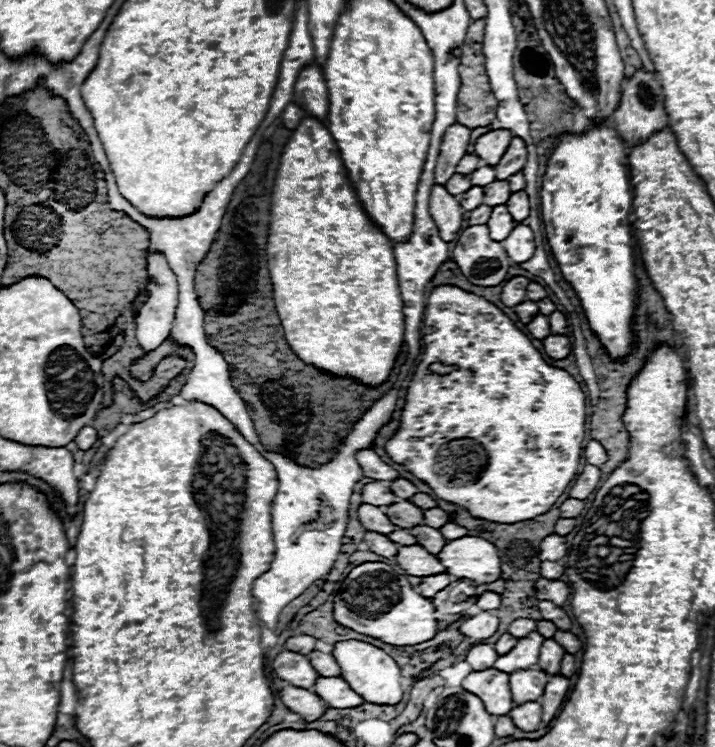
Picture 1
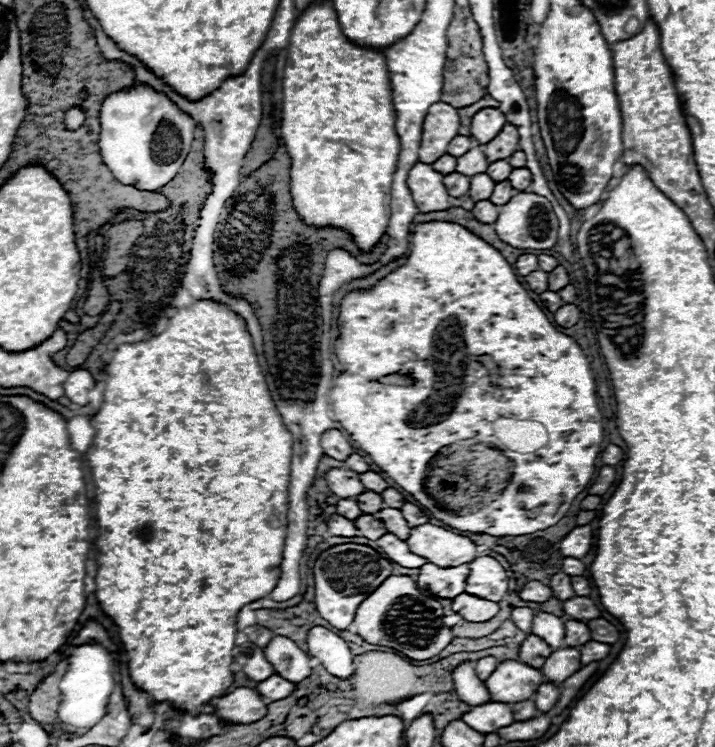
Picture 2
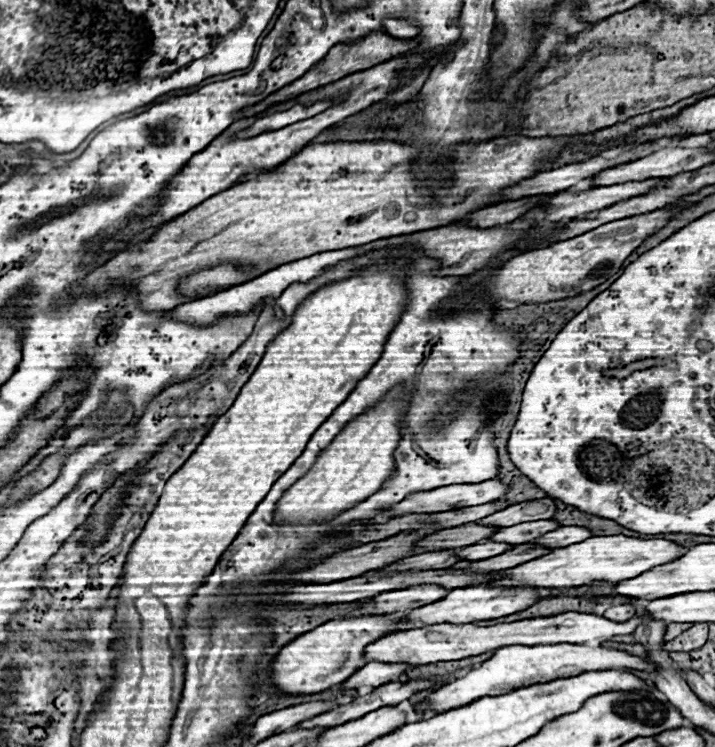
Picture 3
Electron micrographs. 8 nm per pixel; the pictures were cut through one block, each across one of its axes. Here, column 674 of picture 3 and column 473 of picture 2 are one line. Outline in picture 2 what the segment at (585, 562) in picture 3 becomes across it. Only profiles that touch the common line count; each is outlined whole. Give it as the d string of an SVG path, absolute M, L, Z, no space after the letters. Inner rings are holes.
M434 524L414 526L406 544L412 552L442 568L460 566L472 562L478 556L476 544L470 538L448 532Z

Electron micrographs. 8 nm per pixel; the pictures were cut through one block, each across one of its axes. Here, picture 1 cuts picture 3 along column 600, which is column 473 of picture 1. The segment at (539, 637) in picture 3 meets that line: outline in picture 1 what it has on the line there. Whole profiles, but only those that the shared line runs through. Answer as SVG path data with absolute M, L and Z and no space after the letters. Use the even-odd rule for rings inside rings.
M480 612L476 616L470 616L460 624L460 632L474 640L490 638L496 630L498 630L498 618L490 612Z

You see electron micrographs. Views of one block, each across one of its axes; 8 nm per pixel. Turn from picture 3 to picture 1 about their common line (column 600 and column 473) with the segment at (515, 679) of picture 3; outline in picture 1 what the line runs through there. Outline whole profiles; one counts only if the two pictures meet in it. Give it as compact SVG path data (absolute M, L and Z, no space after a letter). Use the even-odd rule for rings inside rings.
M478 644L468 652L466 662L472 666L472 670L484 670L484 666L494 666L496 658L498 658L498 652L494 650L494 646Z

